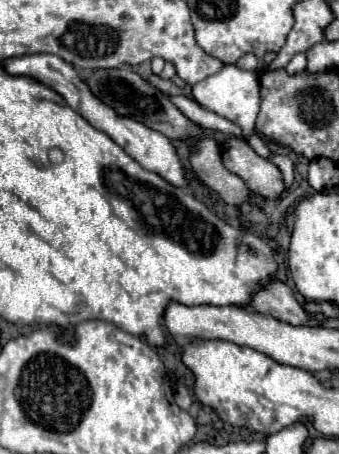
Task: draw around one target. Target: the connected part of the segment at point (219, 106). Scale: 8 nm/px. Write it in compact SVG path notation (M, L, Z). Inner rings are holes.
M233 64L223 66L217 74L209 76L209 78L205 78L193 86L193 98L203 108L207 108L207 110L235 122L237 126L241 126L245 134L255 132L255 118L259 112L259 74L257 72L241 70Z

